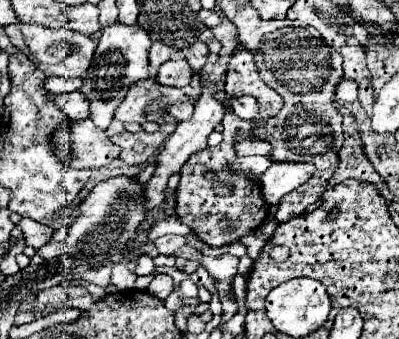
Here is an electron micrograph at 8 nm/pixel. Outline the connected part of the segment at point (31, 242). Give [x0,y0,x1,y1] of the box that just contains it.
[17,218,51,250]

